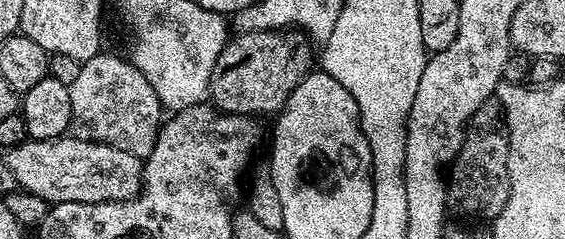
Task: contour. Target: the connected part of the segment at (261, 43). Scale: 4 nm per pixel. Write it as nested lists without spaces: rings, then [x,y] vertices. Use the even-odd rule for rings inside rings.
[[[275,30],[242,31],[224,46],[212,72],[209,85],[210,99],[222,113],[245,117],[257,114],[276,115],[291,96],[291,92],[310,73],[315,54],[309,51],[310,43],[301,32]]]

